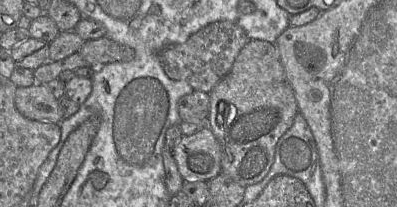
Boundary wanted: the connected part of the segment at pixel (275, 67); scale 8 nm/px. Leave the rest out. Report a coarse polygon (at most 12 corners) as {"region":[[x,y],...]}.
{"region":[[250,39],[210,91],[221,173],[269,172],[299,112],[275,43]]}

